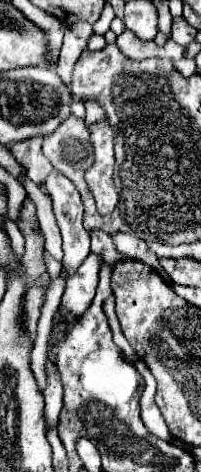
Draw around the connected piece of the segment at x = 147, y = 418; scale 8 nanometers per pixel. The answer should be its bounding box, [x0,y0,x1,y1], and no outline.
[136,361,174,441]

